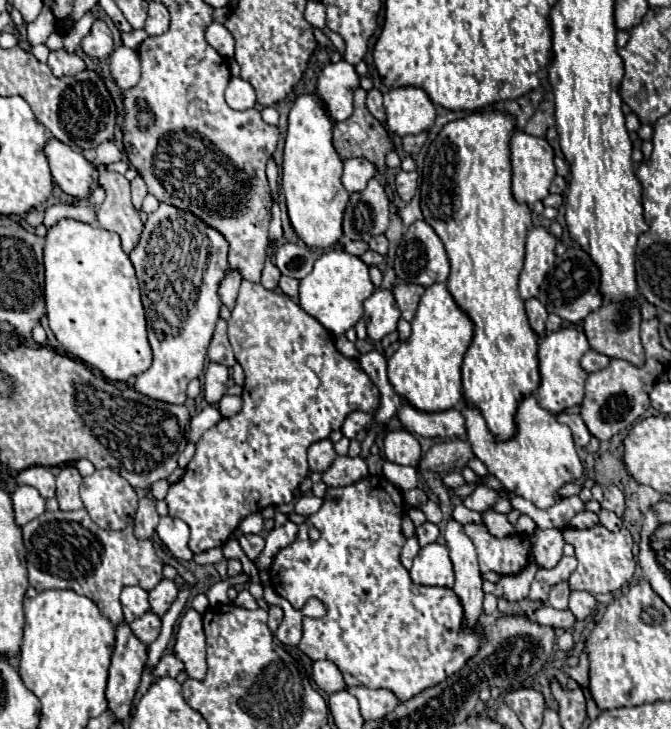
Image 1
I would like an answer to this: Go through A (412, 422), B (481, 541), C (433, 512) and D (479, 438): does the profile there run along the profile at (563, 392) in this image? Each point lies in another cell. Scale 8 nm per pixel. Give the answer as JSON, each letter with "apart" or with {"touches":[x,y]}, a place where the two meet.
{"A":"apart","B":"apart","C":"apart","D":{"touches":[543,407]}}

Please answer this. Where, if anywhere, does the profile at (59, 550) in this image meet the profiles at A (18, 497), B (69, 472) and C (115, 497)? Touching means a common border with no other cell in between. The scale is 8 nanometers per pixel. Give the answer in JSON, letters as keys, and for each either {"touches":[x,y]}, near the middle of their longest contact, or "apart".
{"A":{"touches":[33,519]},"B":{"touches":[70,510]},"C":{"touches":[102,527]}}

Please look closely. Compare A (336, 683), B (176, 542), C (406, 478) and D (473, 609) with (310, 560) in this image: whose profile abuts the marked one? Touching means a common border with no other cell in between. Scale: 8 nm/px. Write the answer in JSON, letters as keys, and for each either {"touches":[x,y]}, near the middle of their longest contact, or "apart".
{"A":{"touches":[337,669]},"B":"apart","C":{"touches":[392,482]},"D":{"touches":[462,610]}}

